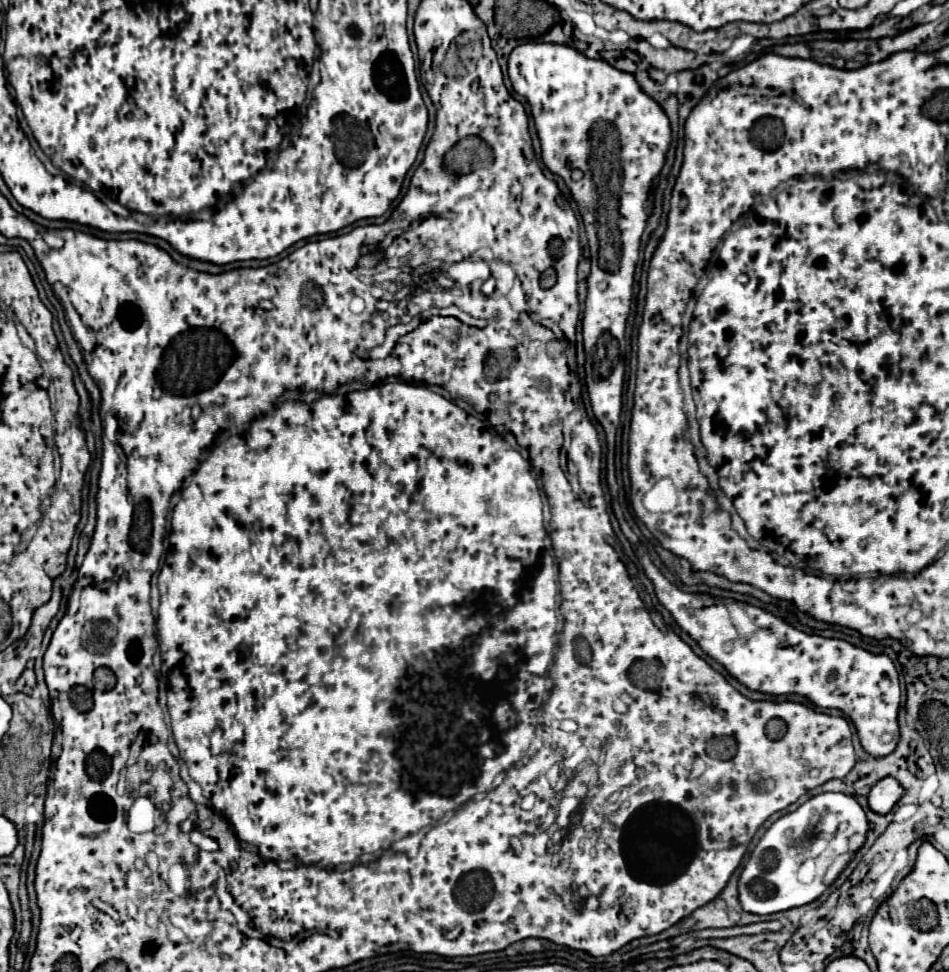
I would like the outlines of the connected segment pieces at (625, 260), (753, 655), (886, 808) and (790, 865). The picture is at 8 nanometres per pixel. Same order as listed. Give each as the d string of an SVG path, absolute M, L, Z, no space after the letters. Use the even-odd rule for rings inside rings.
M526 42L526 44L516 46L508 58L508 78L512 82L514 92L518 92L520 96L528 100L530 112L532 112L532 118L538 130L538 138L542 144L542 160L550 172L564 178L574 200L578 202L578 212L582 214L582 222L588 234L588 244L592 250L592 270L586 280L588 296L586 296L586 308L582 316L582 334L584 352L586 352L586 364L584 364L586 386L588 386L592 412L596 420L602 424L610 440L608 466L614 466L614 444L612 442L614 442L616 428L620 422L622 386L624 386L624 362L622 362L620 350L624 348L624 328L626 328L626 318L628 318L630 302L632 302L632 284L634 284L634 270L638 262L640 236L644 232L646 220L652 210L650 192L658 182L658 172L664 166L666 150L672 138L670 122L664 110L640 90L632 74L610 66L606 60L590 60L570 46L546 44L546 42ZM592 120L610 120L619 132L620 163L624 180L622 180L622 192L620 192L620 208L614 218L618 220L616 226L612 226L612 222L606 222L606 220L588 220L588 208L596 214L595 186L592 179L588 177L588 128L592 126ZM574 168L580 168L584 172L584 178L580 182L574 182L570 178L570 172Z
M645 555L643 560L641 557L640 563L654 586L660 604L672 614L676 624L740 684L770 696L800 694L816 706L846 712L856 726L862 748L876 758L886 756L896 748L900 682L894 662L888 656L870 654L844 640L826 640L822 636L804 634L762 610L760 620L756 622L760 626L758 632L754 632L748 640L742 640L736 634L724 604L704 606L702 596L682 592L663 576L649 555Z
M882 778L868 792L868 806L870 806L872 812L884 816L884 814L888 814L894 808L894 804L902 798L902 794L904 794L904 788L900 786L898 780Z
M824 792L778 818L766 830L740 874L738 886L744 910L752 914L774 914L818 900L866 840L864 818L858 810L854 798L840 792ZM830 818L836 818L838 828L830 829ZM820 840L821 852L814 853L814 844ZM806 862L810 864L808 872L800 872Z

